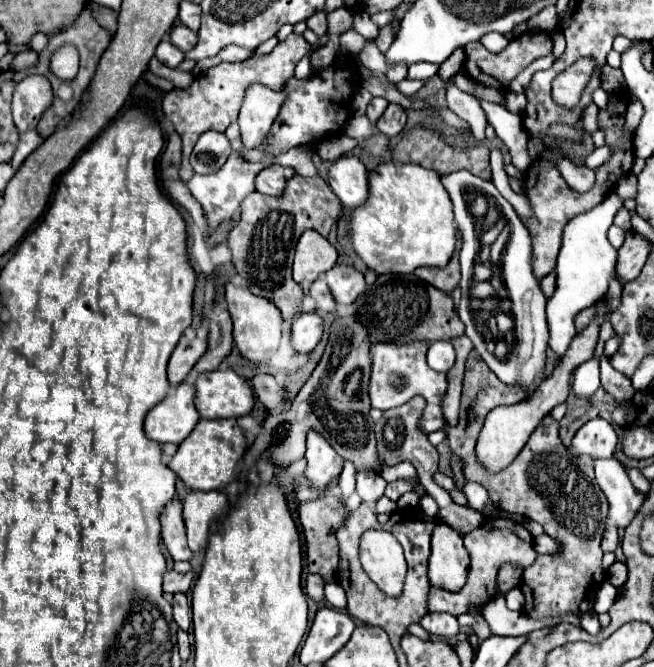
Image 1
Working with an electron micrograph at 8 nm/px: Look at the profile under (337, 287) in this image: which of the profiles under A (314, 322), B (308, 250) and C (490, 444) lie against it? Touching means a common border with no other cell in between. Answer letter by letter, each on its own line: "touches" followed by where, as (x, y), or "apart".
A: apart
B: touches (329, 269)
C: apart

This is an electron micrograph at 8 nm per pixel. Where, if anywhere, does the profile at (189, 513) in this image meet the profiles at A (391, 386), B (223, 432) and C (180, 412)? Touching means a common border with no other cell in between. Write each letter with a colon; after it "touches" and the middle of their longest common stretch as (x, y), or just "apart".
A: apart
B: touches (204, 490)
C: apart

